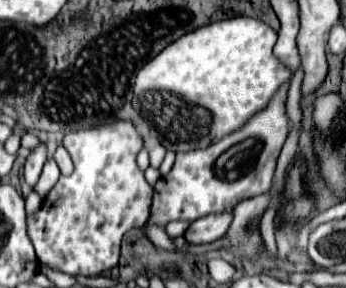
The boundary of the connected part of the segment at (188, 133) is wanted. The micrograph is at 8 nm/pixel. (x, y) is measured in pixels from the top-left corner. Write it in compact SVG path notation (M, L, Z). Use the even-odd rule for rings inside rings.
M233 17L199 27L195 33L187 33L183 39L167 45L163 53L139 69L133 95L135 111L151 129L157 131L165 149L205 149L221 137L239 131L255 113L263 111L273 95L291 79L291 69L273 55L275 41L277 33L267 23L253 17Z

